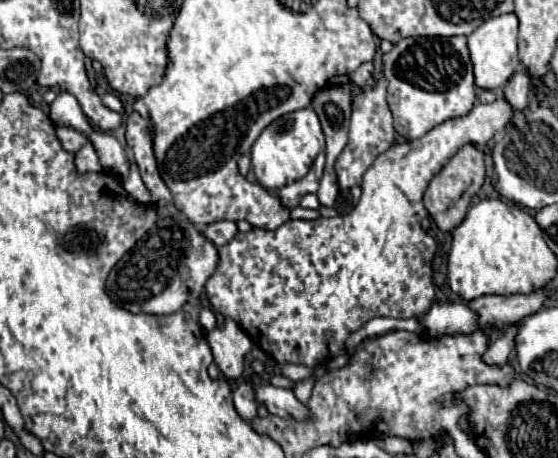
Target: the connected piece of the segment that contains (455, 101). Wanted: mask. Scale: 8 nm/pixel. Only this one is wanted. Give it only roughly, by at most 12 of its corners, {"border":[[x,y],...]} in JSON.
{"border":[[466,36],[384,54],[394,128],[420,138],[476,100]]}

